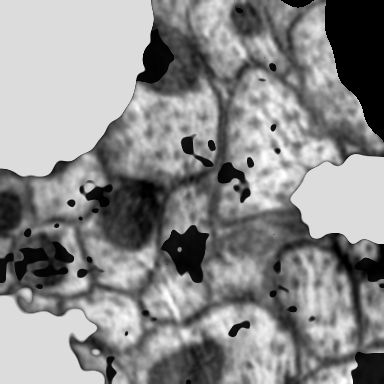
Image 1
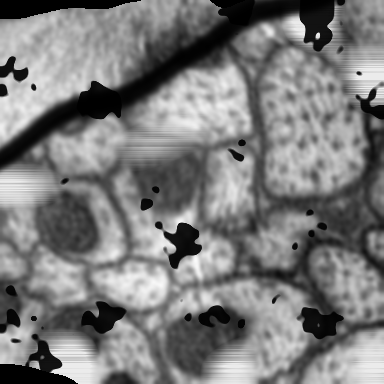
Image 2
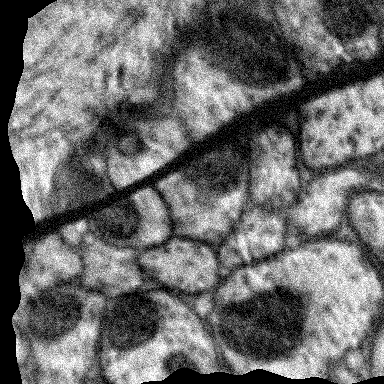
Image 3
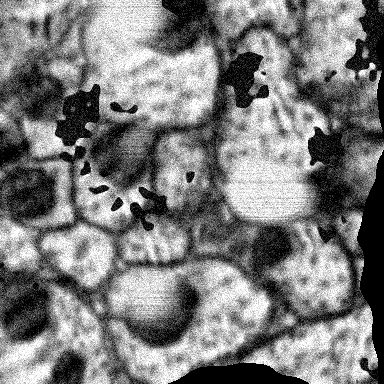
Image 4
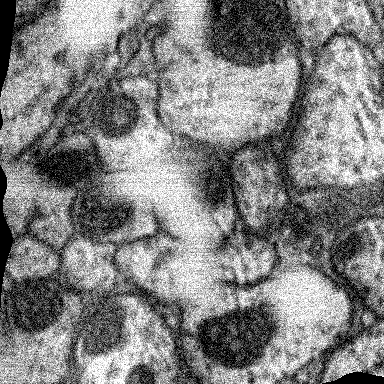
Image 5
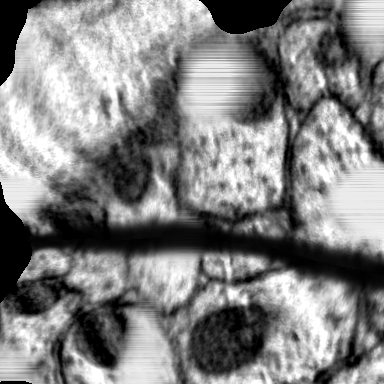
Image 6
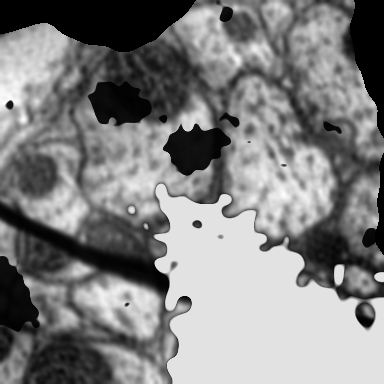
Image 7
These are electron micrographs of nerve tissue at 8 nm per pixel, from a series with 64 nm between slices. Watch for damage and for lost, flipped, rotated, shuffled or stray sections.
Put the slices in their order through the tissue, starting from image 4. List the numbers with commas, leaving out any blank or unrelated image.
4, 5, 7, 1, 6, 2, 3

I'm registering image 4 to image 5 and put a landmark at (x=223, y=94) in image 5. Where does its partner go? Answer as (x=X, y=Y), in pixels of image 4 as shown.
(x=148, y=80)

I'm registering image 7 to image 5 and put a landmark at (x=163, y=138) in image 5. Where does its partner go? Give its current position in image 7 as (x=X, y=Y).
(x=80, y=205)

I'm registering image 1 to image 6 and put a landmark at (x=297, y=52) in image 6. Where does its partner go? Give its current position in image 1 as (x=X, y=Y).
(x=210, y=27)

